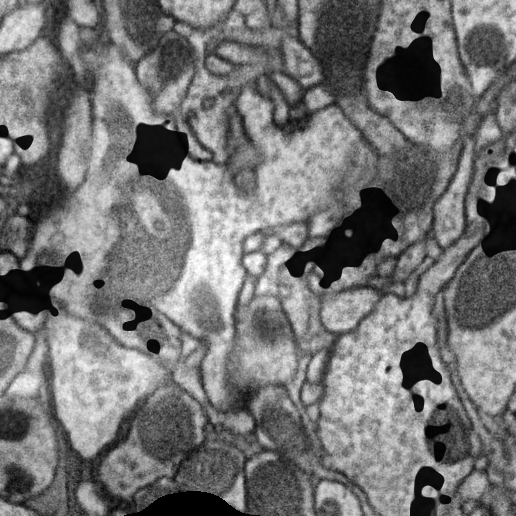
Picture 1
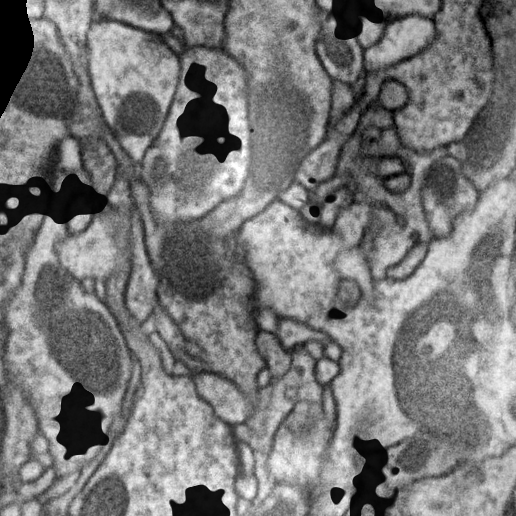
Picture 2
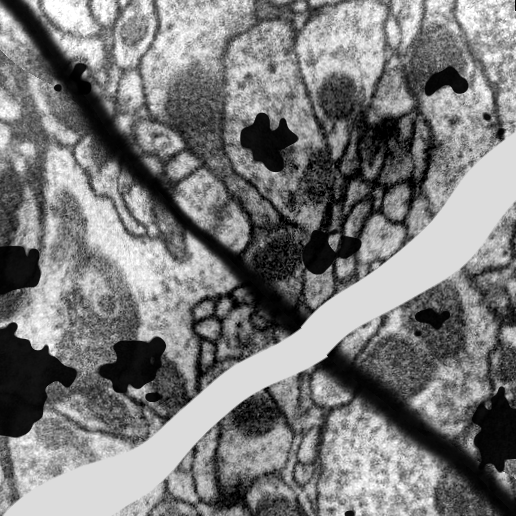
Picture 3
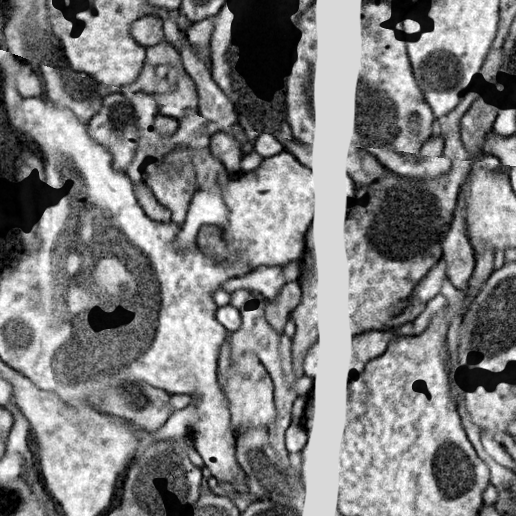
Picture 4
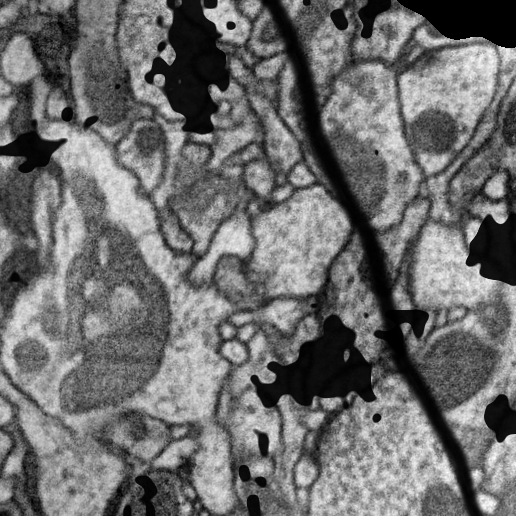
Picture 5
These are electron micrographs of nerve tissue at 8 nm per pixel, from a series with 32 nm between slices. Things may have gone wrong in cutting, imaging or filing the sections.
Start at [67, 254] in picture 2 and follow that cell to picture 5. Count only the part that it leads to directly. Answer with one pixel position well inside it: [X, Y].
[444, 276]

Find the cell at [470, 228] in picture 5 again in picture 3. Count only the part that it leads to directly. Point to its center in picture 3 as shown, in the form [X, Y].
[397, 201]

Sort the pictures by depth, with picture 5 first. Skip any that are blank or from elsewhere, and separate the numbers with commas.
5, 4, 2, 1, 3

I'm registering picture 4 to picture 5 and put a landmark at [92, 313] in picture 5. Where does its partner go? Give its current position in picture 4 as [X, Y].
[77, 287]

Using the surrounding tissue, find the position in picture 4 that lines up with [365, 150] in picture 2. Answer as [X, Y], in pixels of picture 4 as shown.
[172, 88]

